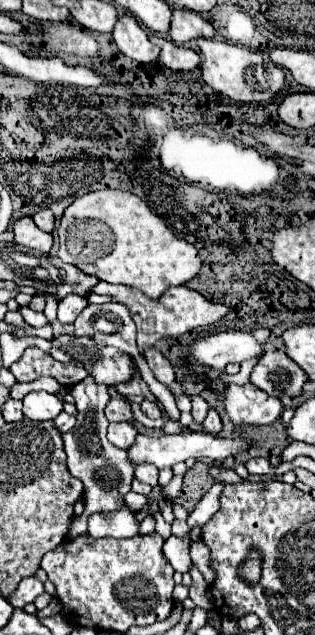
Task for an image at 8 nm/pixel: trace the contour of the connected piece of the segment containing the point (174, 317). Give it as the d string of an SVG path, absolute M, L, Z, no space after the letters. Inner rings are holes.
M98 282L92 288L96 294L108 294L112 296L116 302L128 306L132 320L136 322L138 328L138 348L144 350L146 346L154 346L154 342L158 342L160 338L176 338L182 336L186 332L192 332L196 328L204 328L204 326L212 326L218 320L222 320L232 308L226 304L214 304L210 300L206 300L200 292L190 290L188 286L172 286L162 298L154 300L144 296L144 292L140 292L138 288L132 286L124 286L124 284L108 284L108 282Z

